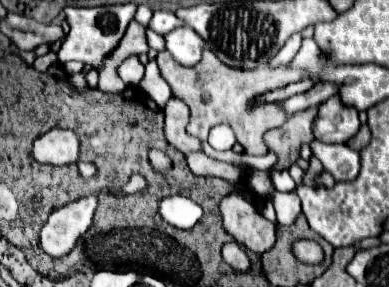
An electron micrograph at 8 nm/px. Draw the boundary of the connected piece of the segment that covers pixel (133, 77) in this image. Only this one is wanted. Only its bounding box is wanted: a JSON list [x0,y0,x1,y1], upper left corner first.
[119,56,145,86]

